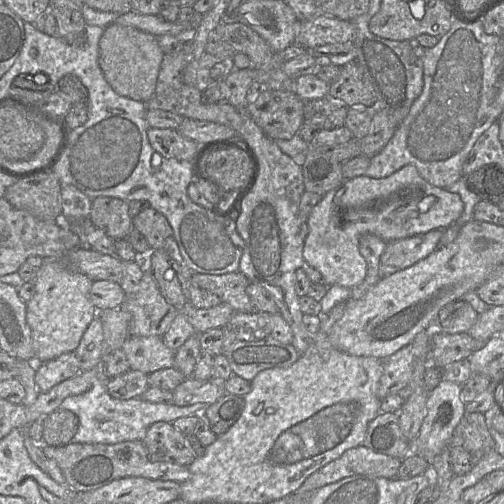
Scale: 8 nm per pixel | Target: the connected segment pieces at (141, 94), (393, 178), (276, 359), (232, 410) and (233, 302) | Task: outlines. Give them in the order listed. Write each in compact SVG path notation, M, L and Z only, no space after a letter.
M112 23L99 41L99 65L105 79L116 93L132 100L147 102L153 97L163 57L158 38L134 27Z
M405 165L385 178L362 175L347 179L328 191L311 210L303 258L320 272L322 283L352 289L367 273L366 260L359 251L362 235L373 234L392 242L434 229L446 229L456 223L463 209L458 194L428 183L413 165Z
M271 335L261 340L236 341L224 354L233 374L252 381L261 371L286 368L300 357L292 344L284 344Z
M225 394L205 410L210 429L222 435L239 419L244 409L244 397Z
M239 271L221 275L193 273L190 280L199 287L217 295L222 303L230 305L235 312L255 310L246 292L250 281Z

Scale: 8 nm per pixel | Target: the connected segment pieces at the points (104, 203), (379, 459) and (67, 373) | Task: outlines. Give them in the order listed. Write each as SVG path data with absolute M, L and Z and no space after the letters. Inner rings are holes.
M105 196L92 200L89 215L91 224L104 231L113 240L126 239L133 228L133 218L129 215L129 202Z
M362 445L346 450L339 458L329 462L310 475L295 493L317 489L357 474L395 478L402 460L377 453Z
M75 351L68 352L44 363L36 362L35 382L40 392L47 392L78 373L80 373L80 361Z

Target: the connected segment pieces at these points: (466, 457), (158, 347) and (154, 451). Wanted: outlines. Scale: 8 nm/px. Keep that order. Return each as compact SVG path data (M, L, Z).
M465 412L449 442L450 464L455 476L467 474L489 451L495 442L483 413Z
M130 336L122 349L132 370L149 375L160 369L174 367L175 352L165 345L162 337Z
M173 423L152 424L143 442L151 461L189 466L196 459L186 436Z

